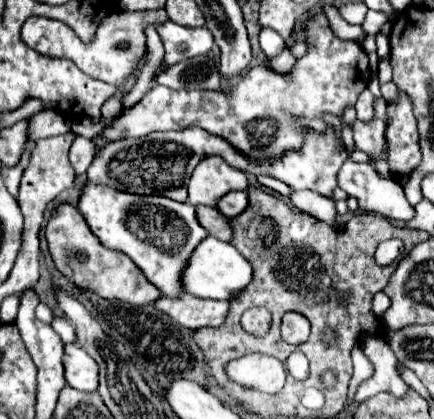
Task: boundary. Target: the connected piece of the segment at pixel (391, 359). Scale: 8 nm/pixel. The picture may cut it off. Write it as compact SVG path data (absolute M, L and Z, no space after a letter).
M366 338L360 344L360 348L375 366L375 372L369 380L361 382L361 386L357 388L357 394L355 394L357 402L369 396L375 396L379 392L389 392L393 396L405 396L409 392L409 386L401 380L396 370L396 356L383 339Z

